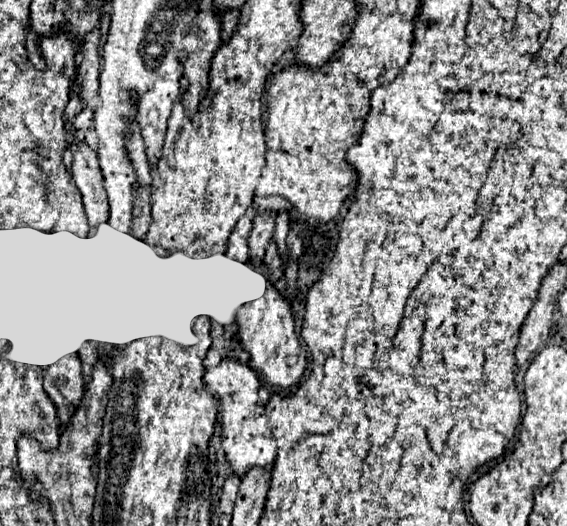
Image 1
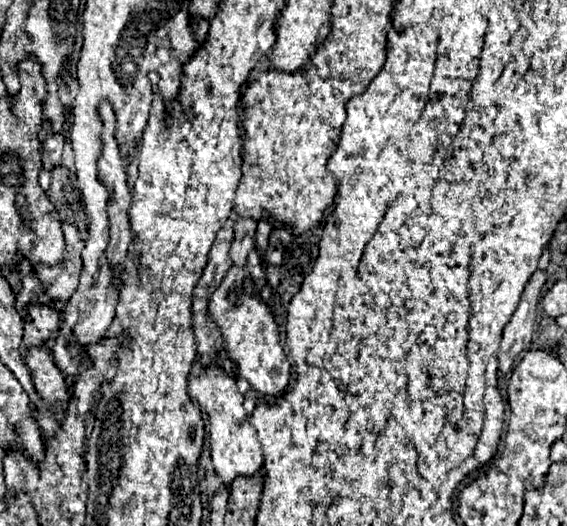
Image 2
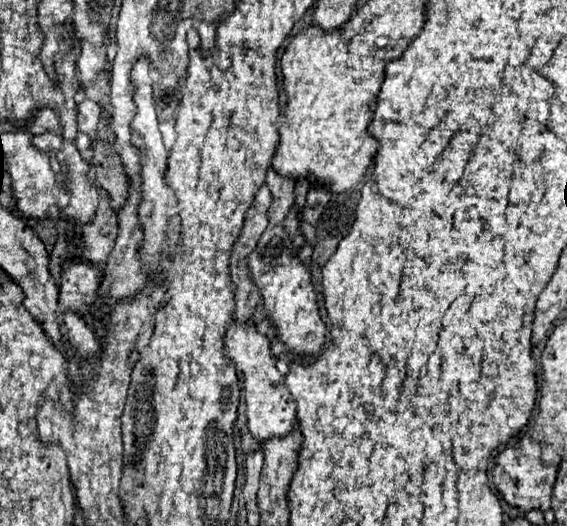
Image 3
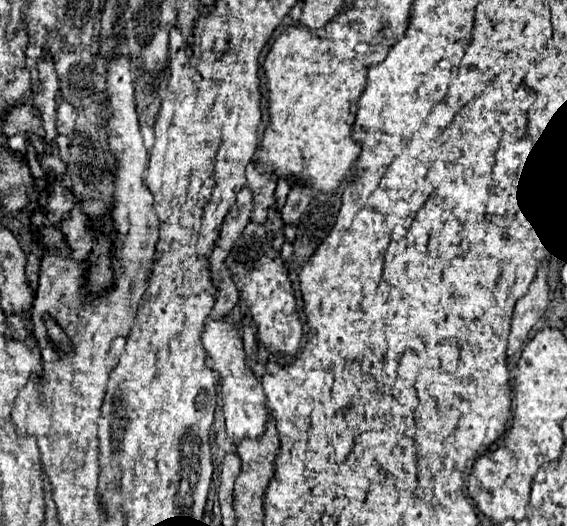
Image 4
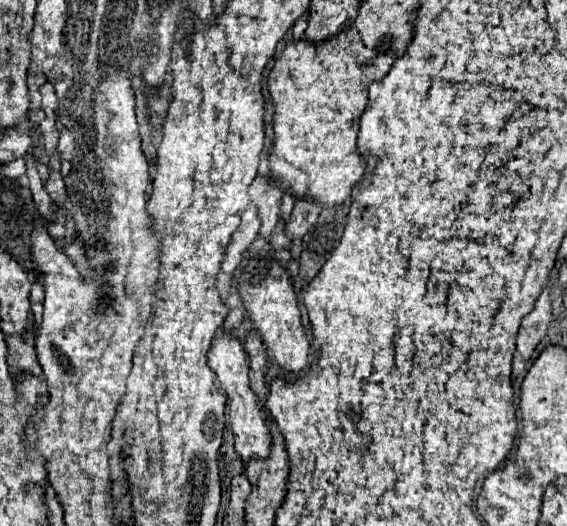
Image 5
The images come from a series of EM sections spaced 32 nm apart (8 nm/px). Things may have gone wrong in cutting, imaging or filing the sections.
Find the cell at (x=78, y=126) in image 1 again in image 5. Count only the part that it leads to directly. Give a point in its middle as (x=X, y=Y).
(x=67, y=146)

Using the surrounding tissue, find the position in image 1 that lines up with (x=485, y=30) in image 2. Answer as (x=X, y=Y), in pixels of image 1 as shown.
(x=513, y=27)

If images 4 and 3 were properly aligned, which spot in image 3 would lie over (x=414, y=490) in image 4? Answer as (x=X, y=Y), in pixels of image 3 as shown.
(x=439, y=484)

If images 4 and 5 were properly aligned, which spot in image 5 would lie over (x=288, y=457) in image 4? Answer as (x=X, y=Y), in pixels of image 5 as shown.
(x=297, y=477)

